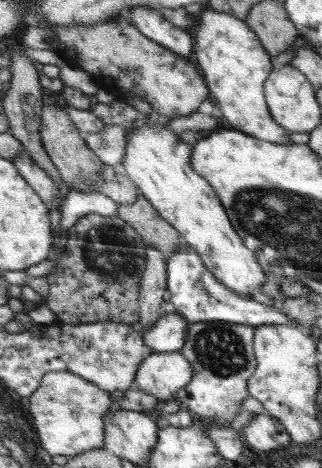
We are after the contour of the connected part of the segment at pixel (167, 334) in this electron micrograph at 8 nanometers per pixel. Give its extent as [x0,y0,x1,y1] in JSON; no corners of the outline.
[142,313,186,353]

